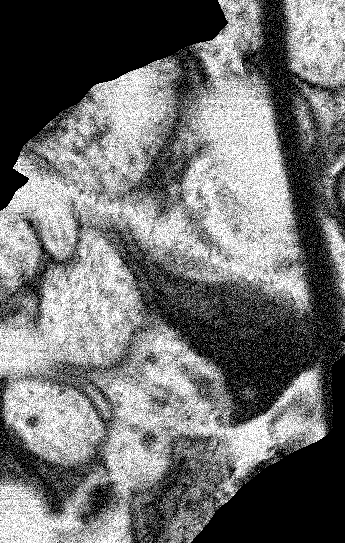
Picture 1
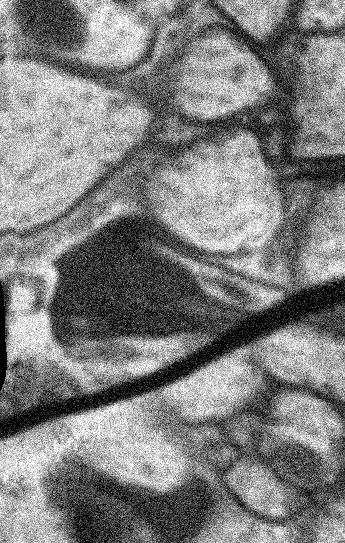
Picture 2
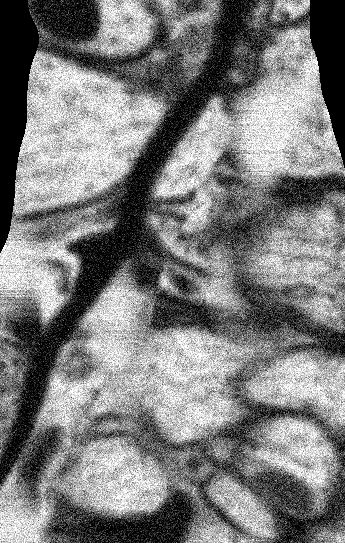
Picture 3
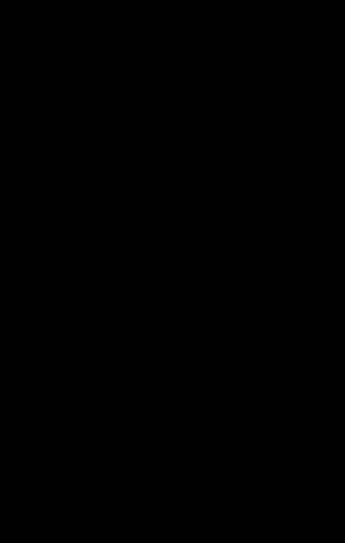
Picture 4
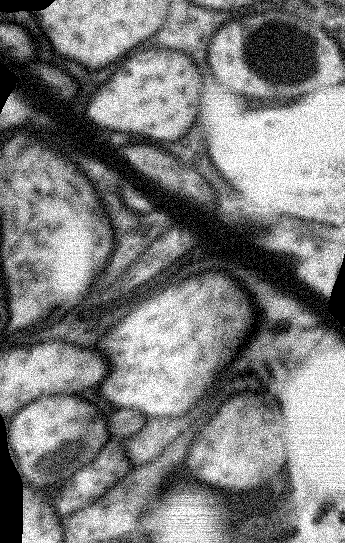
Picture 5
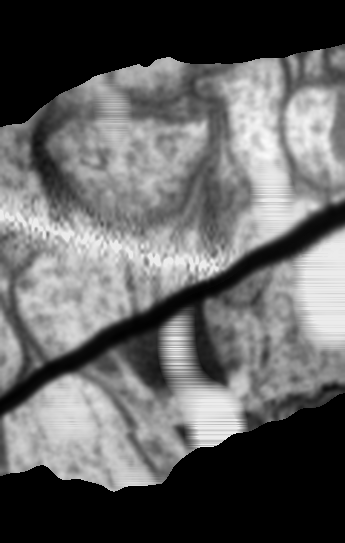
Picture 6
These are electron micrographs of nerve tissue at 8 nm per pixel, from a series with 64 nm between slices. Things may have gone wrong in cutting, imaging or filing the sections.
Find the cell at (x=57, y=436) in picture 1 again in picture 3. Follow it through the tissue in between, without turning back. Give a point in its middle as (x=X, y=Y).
(x=111, y=477)

